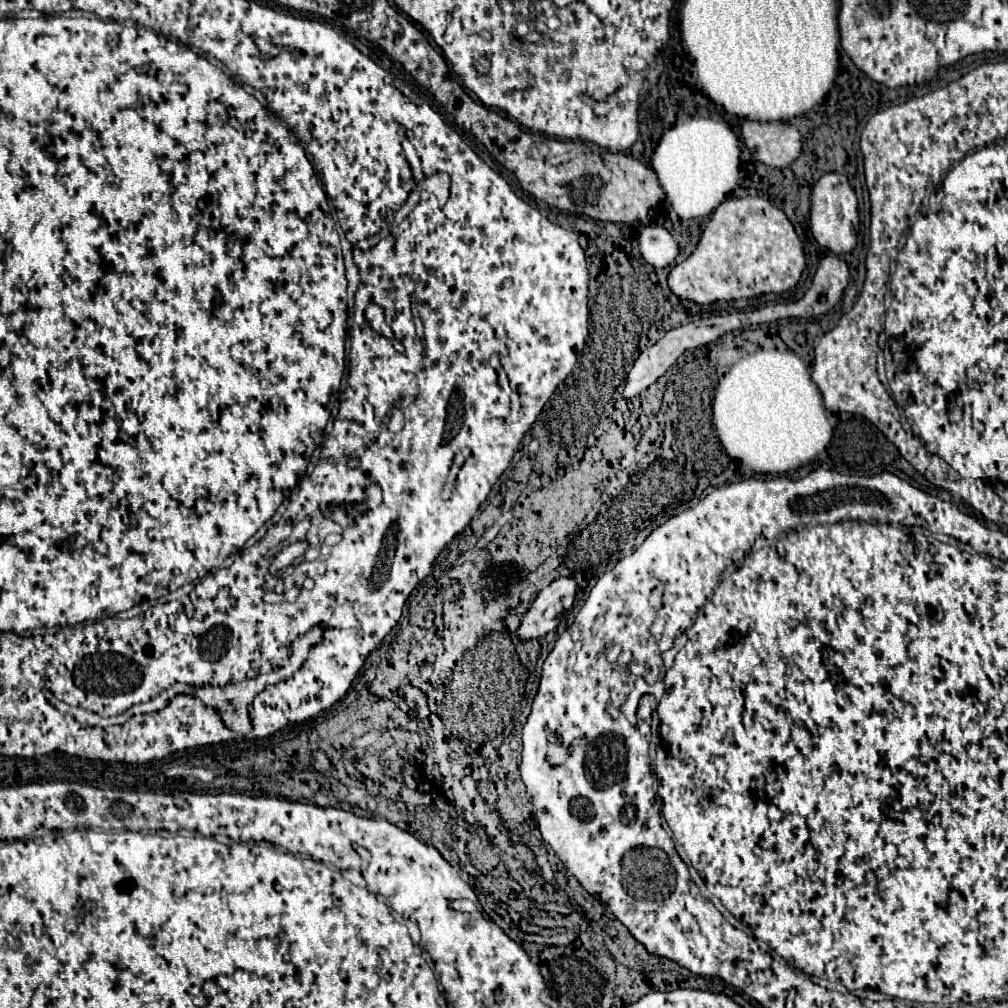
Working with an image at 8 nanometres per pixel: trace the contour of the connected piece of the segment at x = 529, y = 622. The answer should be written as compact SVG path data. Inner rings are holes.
M560 577L552 581L536 601L530 605L518 629L520 639L534 639L554 631L562 615L572 607L578 591L578 581L574 577Z

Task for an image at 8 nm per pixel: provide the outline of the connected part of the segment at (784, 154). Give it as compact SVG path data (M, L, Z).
M742 123L742 139L752 159L770 169L788 167L802 151L802 137L790 123Z

